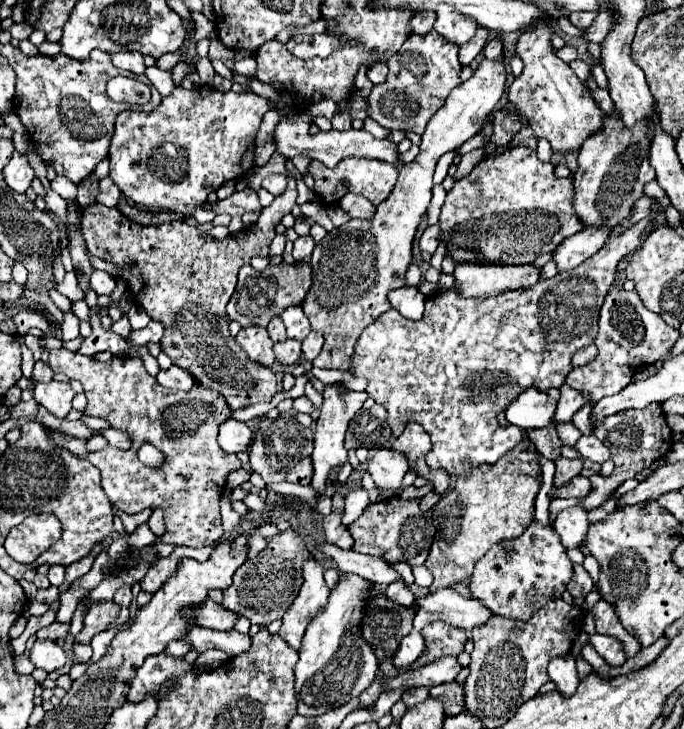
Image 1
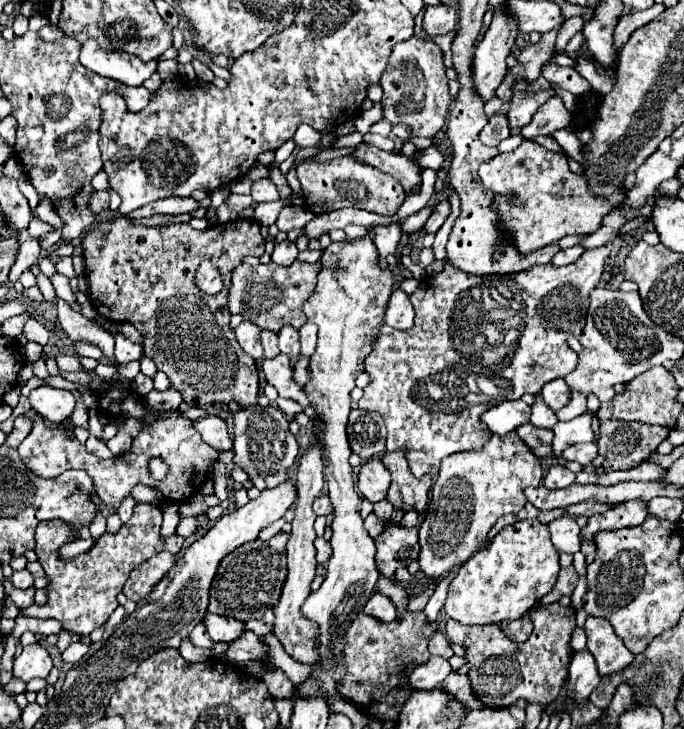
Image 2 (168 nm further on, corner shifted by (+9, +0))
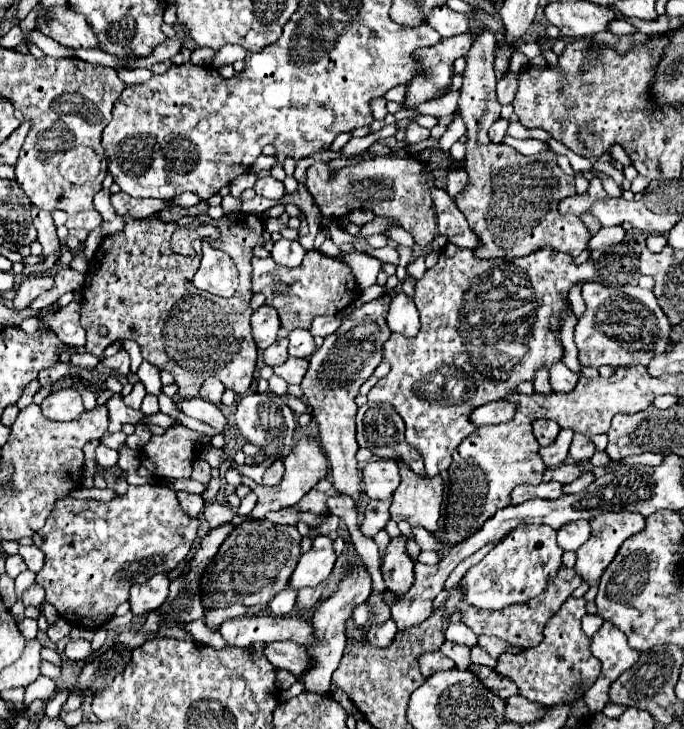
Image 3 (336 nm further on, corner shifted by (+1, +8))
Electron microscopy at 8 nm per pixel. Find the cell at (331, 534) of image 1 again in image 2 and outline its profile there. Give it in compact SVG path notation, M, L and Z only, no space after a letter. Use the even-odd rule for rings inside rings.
M323 537L315 539L315 549L317 549L317 565L323 565L323 563L329 559L329 555L331 555L331 545L329 545L329 541L323 539Z

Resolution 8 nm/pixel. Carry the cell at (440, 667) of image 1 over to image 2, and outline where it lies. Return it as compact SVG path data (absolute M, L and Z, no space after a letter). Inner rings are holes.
M431 657L427 663L419 665L413 673L411 673L411 685L415 689L433 689L437 685L443 683L443 679L451 673L451 665L449 661L441 659L441 657Z

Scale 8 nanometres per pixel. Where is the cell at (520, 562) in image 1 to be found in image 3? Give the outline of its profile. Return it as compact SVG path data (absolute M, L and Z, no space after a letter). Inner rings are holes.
M521 523L463 575L459 581L463 601L475 609L487 611L505 609L509 605L525 605L529 599L541 595L557 577L561 555L563 549L555 541L555 529L549 525Z

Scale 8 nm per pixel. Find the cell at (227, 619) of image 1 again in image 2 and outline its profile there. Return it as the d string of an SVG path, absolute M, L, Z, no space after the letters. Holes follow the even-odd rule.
M207 613L205 615L205 625L207 625L207 633L211 635L211 639L215 643L231 643L233 639L239 639L245 631L245 623L237 621L233 617L223 617L223 615L213 615Z

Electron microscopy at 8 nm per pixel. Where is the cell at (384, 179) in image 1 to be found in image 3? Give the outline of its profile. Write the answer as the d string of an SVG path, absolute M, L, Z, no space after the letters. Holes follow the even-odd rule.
M375 157L343 169L329 169L327 161L317 161L307 169L307 187L319 205L321 213L329 219L339 219L355 209L373 211L395 219L405 231L415 237L419 247L425 247L437 235L437 221L429 191L421 187L421 163L415 157Z

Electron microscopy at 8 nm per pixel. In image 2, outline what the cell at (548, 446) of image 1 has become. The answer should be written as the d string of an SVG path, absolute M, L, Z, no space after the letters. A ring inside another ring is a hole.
M525 423L521 427L517 427L517 435L529 445L529 449L541 459L541 457L549 457L553 453L551 449L551 441L553 441L553 431L551 429L539 429L531 423Z

